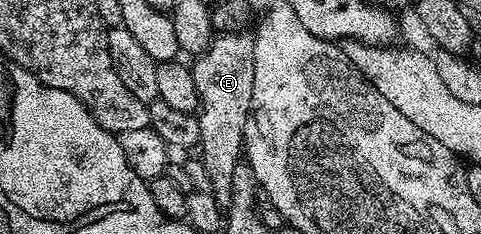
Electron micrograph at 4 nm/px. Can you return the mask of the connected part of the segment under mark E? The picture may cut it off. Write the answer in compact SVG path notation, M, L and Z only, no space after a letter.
M246 30L241 32L219 33L212 38L211 44L202 55L190 64L193 81L197 84L199 93L199 124L201 137L198 150L203 151L201 162L203 168L209 173L213 194L220 204L231 202L231 186L233 185L233 169L245 155L245 140L251 122L253 110L253 69L255 68L255 36Z

